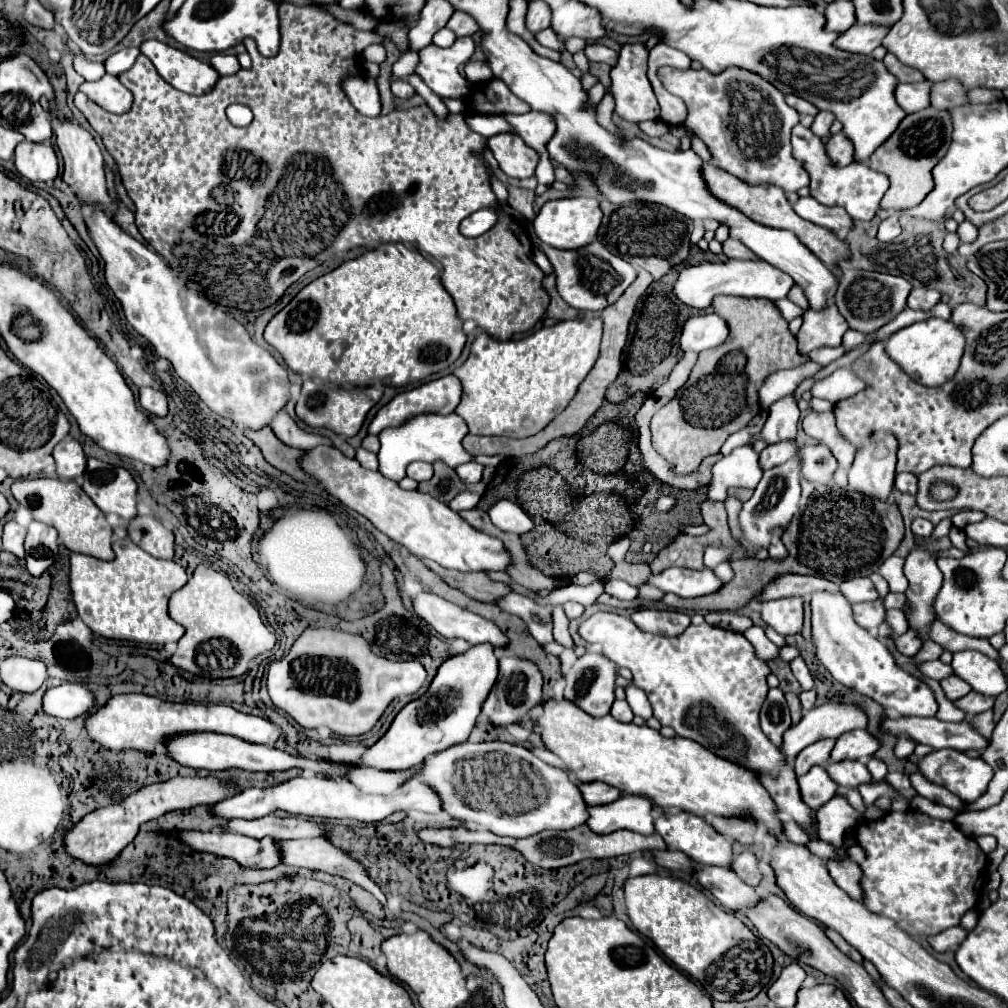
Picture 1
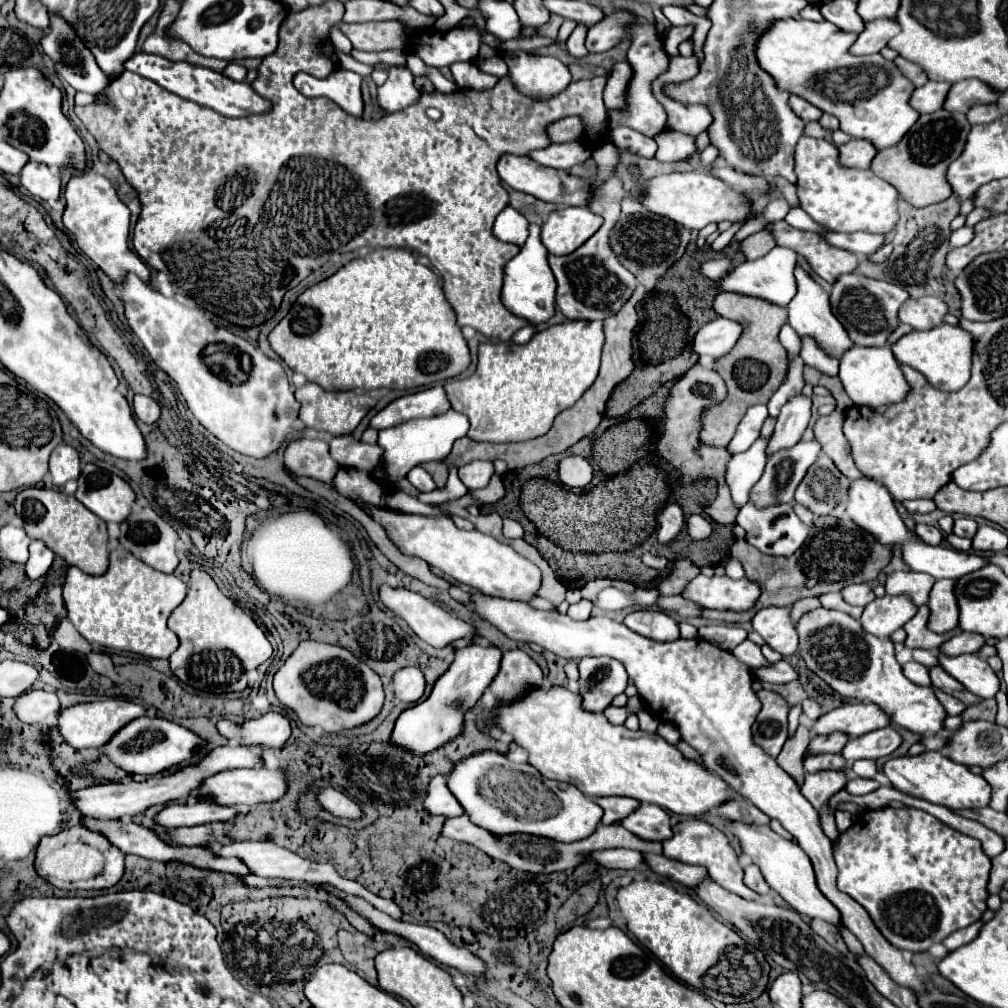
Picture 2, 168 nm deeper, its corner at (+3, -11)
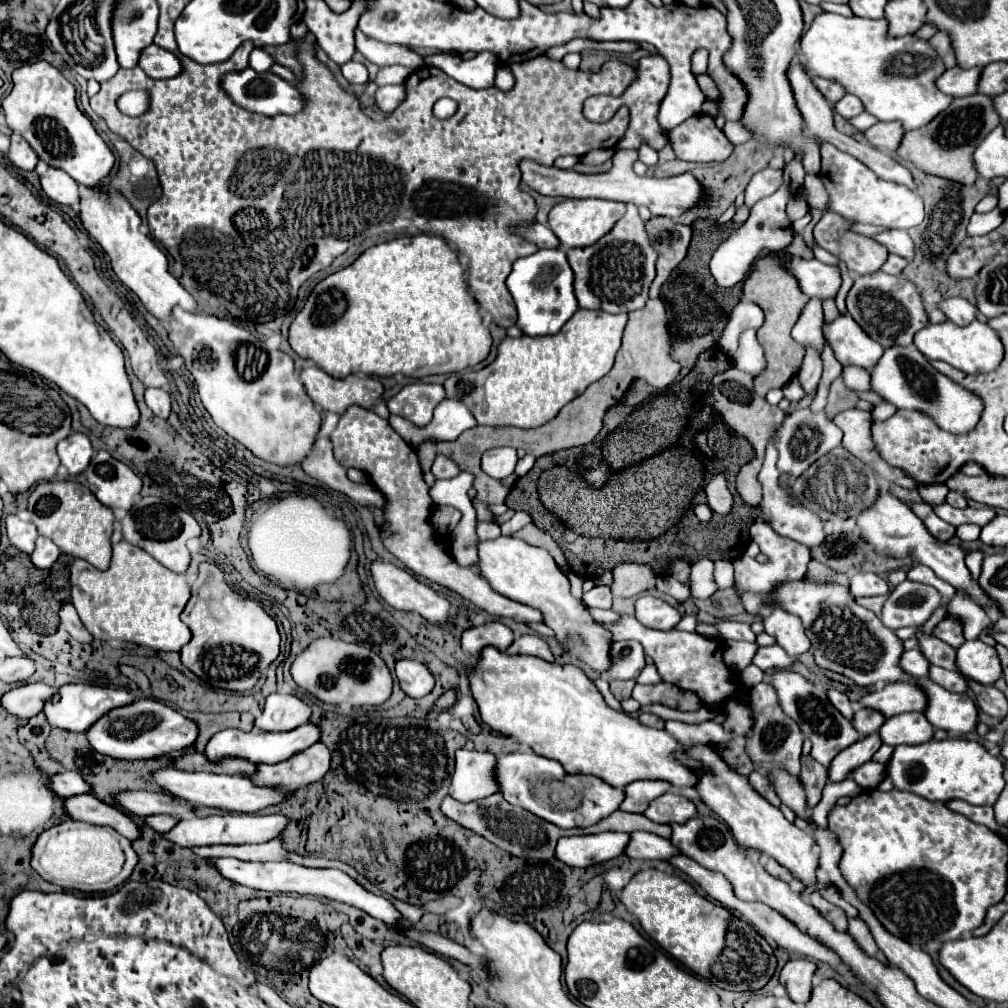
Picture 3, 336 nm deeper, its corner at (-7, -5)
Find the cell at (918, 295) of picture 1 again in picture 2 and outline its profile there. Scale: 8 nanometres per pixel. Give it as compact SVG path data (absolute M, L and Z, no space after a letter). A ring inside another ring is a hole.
M938 297L908 299L900 309L900 321L912 325L914 329L934 329L944 323L948 305Z

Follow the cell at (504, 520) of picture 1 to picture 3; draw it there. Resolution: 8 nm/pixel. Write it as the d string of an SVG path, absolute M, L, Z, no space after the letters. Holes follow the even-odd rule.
M518 511L508 523L504 523L502 525L502 535L514 535L516 531L520 531L522 527L526 527L528 523L530 523L532 519L530 519L530 515L528 513L524 513L524 511Z

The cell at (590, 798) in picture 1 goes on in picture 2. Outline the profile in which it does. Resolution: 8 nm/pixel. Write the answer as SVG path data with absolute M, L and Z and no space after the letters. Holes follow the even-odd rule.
M598 797L596 803L604 809L604 817L602 817L604 825L612 825L622 817L628 817L640 805L640 801L632 797Z

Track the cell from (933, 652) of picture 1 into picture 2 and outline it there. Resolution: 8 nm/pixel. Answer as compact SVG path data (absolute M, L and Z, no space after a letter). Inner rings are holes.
M960 633L954 635L950 641L940 645L940 651L946 655L960 655L960 653L976 653L986 639L980 633Z

